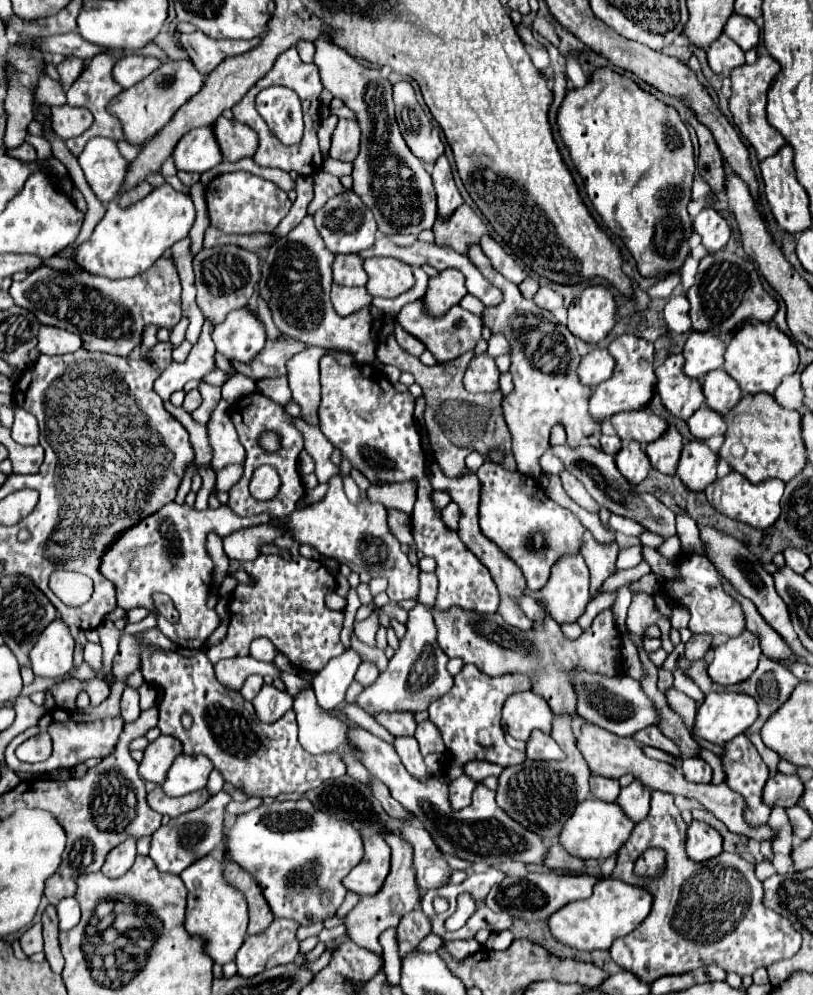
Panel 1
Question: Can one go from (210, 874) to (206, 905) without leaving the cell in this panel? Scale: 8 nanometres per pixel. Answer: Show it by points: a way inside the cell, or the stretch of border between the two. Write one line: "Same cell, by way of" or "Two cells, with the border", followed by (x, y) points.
Same cell, by way of (209, 890)

